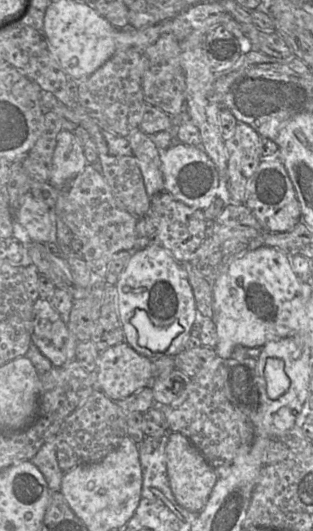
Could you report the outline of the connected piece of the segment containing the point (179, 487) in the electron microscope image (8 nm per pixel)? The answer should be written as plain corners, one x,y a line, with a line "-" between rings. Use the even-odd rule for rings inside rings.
169,432
166,446
167,474
177,502
185,509
200,513
219,478
201,452
180,432

